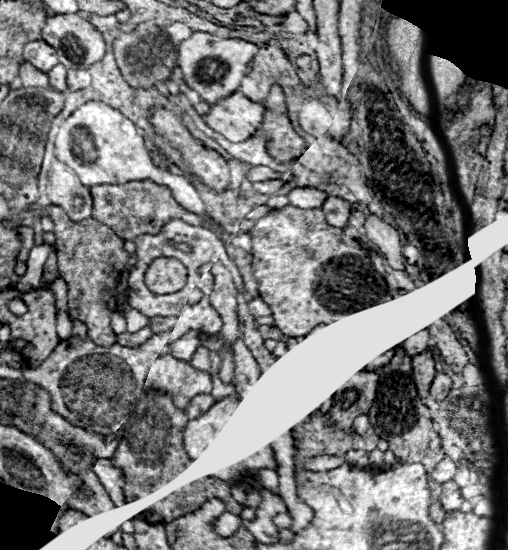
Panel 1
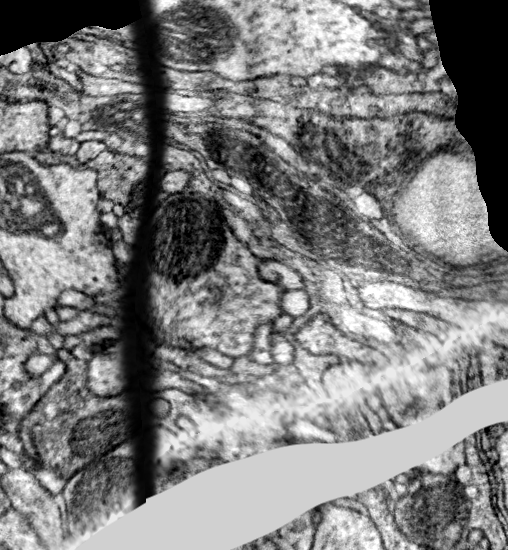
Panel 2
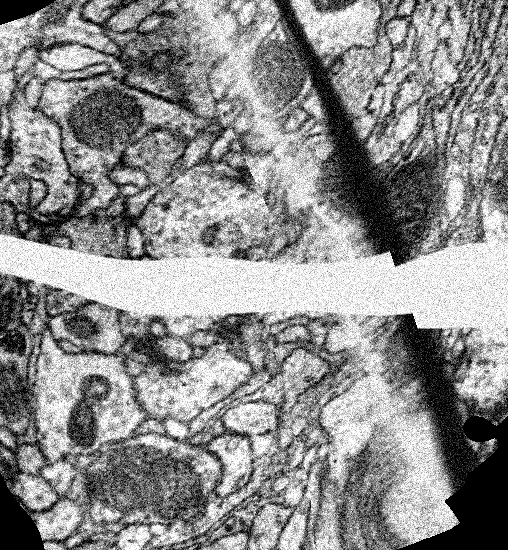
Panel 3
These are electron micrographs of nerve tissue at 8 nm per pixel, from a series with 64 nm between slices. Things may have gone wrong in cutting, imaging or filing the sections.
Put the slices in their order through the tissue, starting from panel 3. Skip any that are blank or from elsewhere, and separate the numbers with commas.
3, 2, 1

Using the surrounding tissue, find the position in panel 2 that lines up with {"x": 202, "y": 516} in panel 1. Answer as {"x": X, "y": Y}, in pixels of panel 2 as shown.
{"x": 42, "y": 382}

